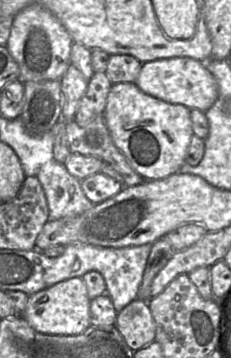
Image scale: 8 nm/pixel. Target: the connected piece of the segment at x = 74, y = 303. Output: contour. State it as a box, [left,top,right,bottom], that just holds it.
[18,277,91,335]

